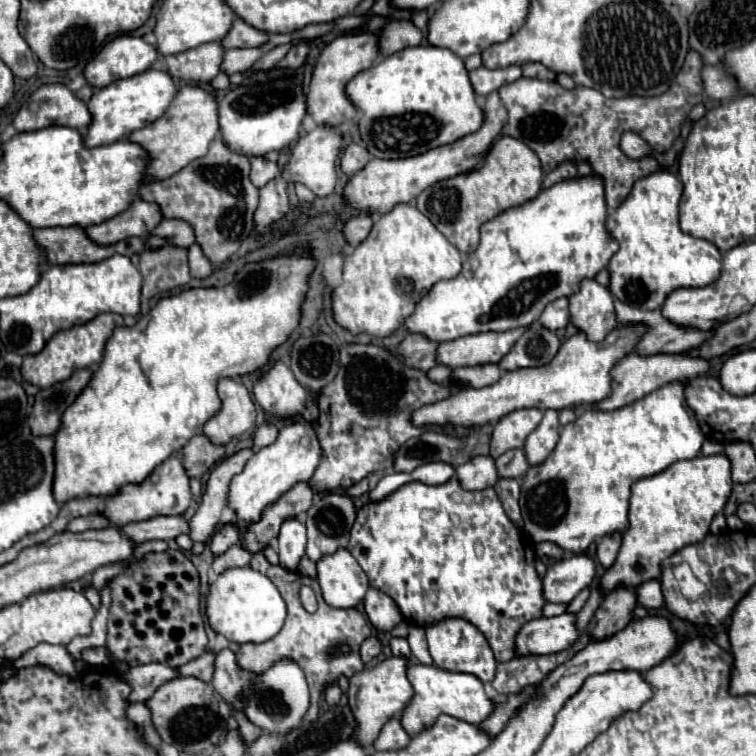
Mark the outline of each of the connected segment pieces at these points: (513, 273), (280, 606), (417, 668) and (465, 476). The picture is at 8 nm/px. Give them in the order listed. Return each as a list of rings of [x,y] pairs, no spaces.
[[[598,176],[564,180],[562,184],[554,184],[554,188],[542,190],[536,198],[504,210],[482,224],[480,244],[472,254],[468,254],[460,274],[452,280],[436,282],[416,304],[414,312],[404,320],[402,328],[410,334],[422,334],[432,342],[450,342],[460,336],[480,332],[528,328],[534,320],[538,320],[546,304],[560,296],[570,296],[578,290],[578,284],[584,278],[594,278],[602,268],[606,268],[610,256],[618,250],[618,244],[606,232],[604,220],[606,202],[602,180],[598,180]]]
[[[250,566],[230,568],[222,572],[210,586],[206,614],[214,632],[226,636],[230,642],[260,644],[274,638],[282,630],[286,620],[286,602],[268,576],[252,570]]]
[[[410,664],[406,674],[410,684],[414,686],[414,696],[406,704],[400,722],[410,736],[412,732],[418,734],[420,730],[432,726],[440,714],[454,716],[468,724],[480,724],[494,710],[492,702],[484,694],[482,682],[476,676],[462,674],[462,672],[448,672],[448,670],[440,670],[436,666],[424,666],[424,664]]]
[[[474,456],[474,460],[462,464],[456,468],[456,478],[462,486],[462,490],[484,490],[496,484],[496,468],[494,458],[490,456]]]

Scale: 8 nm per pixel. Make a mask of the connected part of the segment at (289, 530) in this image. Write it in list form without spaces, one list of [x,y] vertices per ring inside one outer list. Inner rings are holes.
[[[286,520],[278,534],[280,542],[280,566],[296,570],[300,558],[306,552],[306,528],[300,520]]]

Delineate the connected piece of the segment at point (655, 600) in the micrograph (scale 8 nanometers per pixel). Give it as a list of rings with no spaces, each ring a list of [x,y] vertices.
[[[648,580],[636,588],[636,600],[644,608],[660,608],[662,606],[662,592],[658,580]]]

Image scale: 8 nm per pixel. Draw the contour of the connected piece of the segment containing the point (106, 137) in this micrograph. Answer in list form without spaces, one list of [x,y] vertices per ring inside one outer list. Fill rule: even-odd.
[[[146,70],[146,72],[136,74],[132,78],[116,80],[106,88],[96,90],[88,102],[92,122],[86,128],[84,144],[88,148],[94,148],[94,146],[104,146],[104,144],[124,140],[130,132],[144,128],[144,126],[152,124],[154,120],[158,120],[166,112],[166,108],[170,106],[174,94],[176,94],[174,82],[162,70]]]

